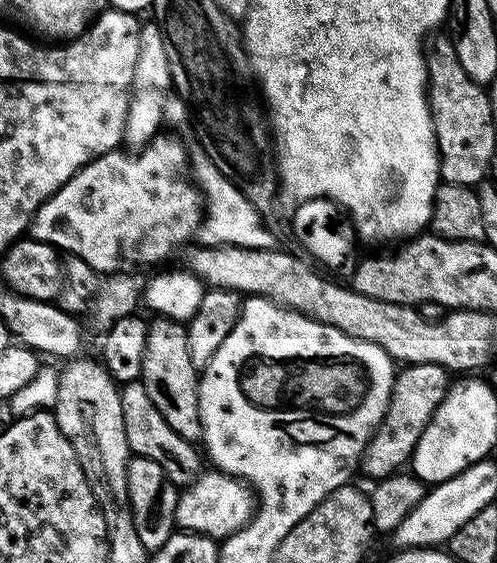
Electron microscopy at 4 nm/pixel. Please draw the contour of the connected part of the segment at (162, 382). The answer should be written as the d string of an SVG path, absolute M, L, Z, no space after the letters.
M157 315L148 322L147 343L143 351L143 367L139 380L147 387L151 403L159 407L159 415L183 439L194 443L201 441L201 416L199 415L199 371L191 363L191 351L187 351L187 328L182 322Z

